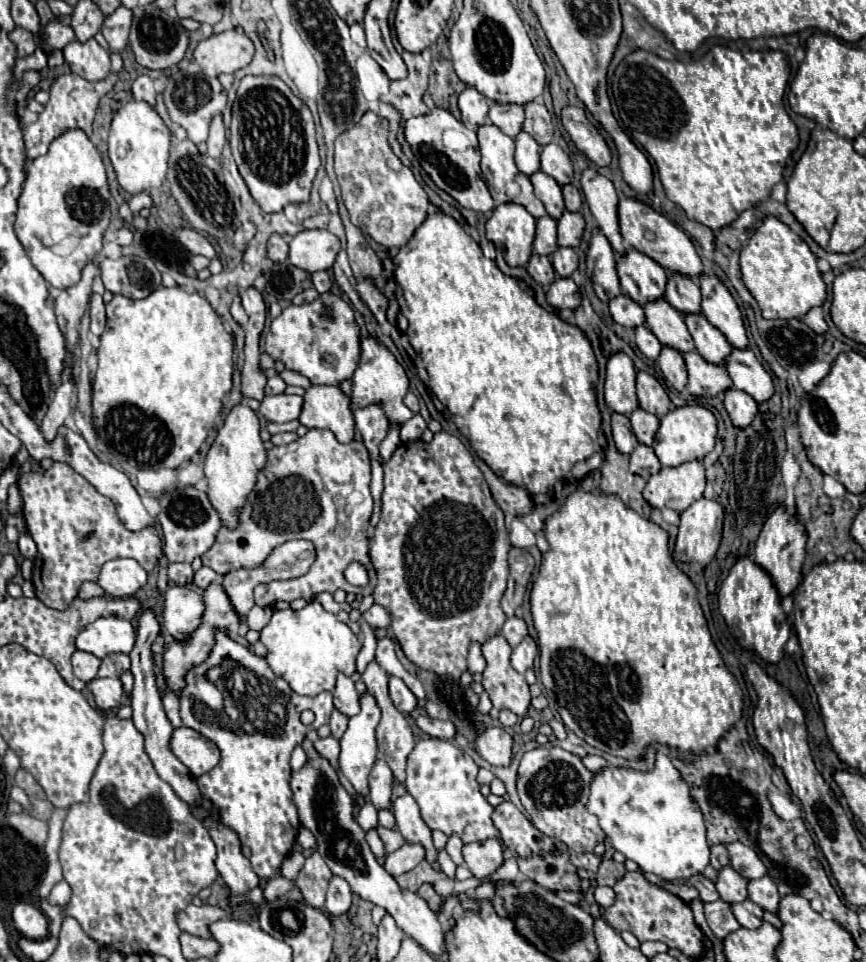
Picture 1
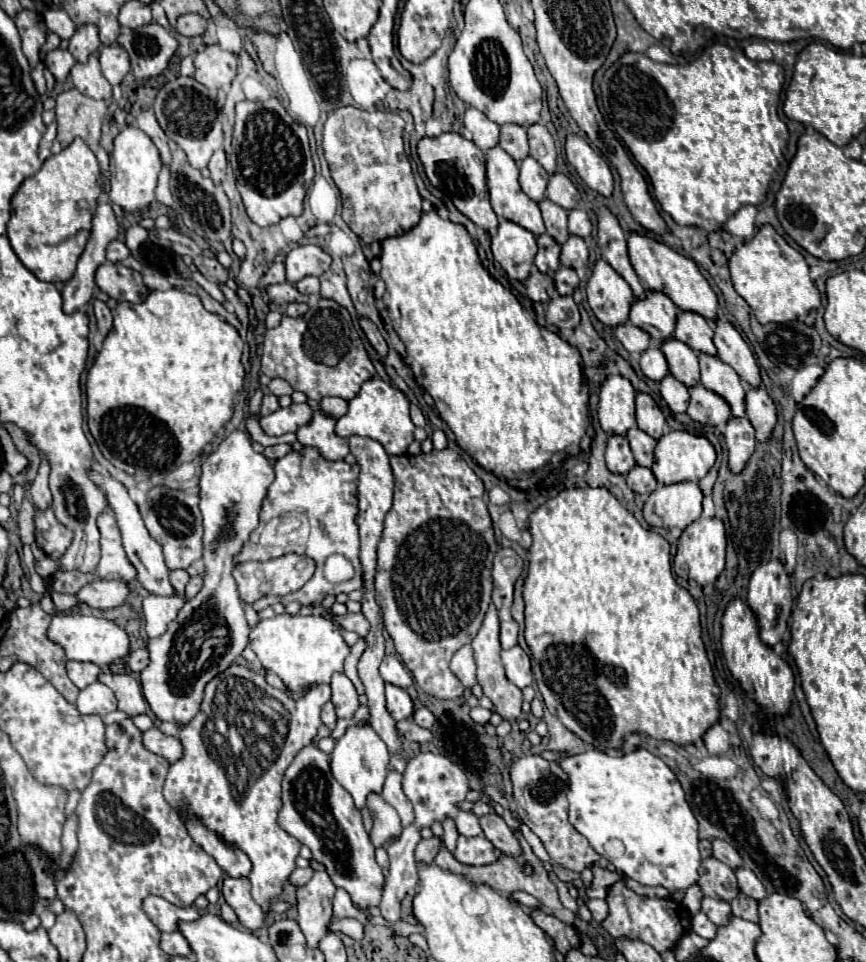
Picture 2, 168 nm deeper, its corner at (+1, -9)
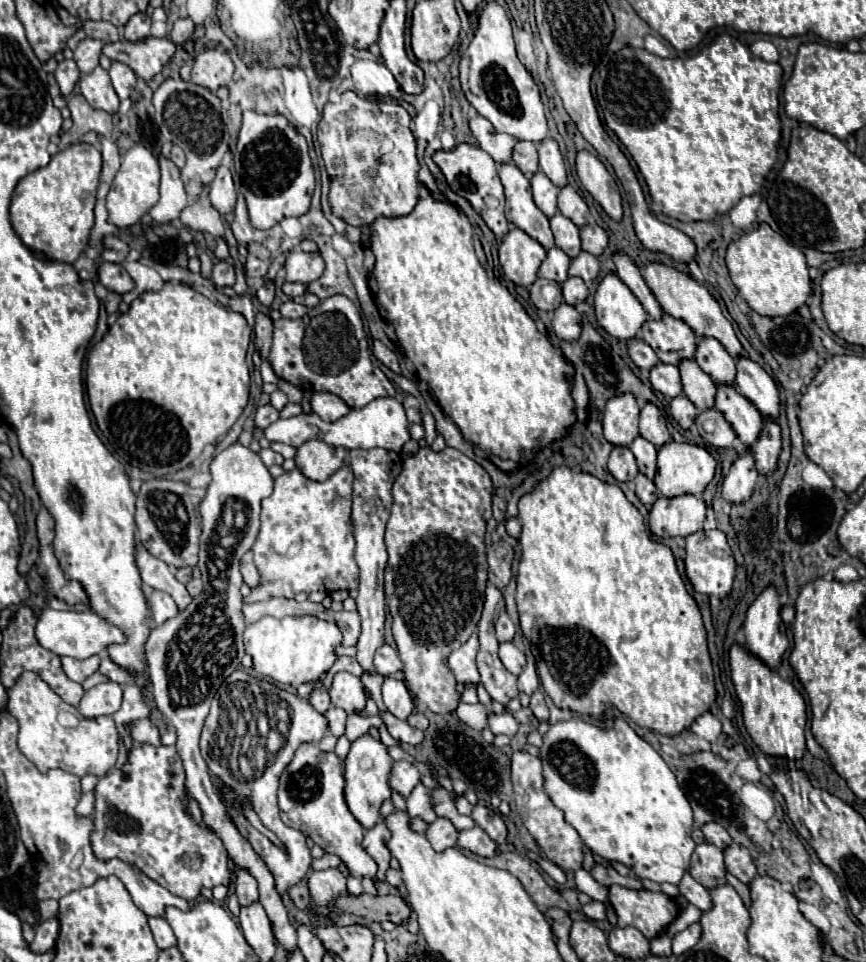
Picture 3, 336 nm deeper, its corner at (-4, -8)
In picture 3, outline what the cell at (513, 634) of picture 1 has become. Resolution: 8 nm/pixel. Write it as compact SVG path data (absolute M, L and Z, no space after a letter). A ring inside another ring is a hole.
M501 612L499 614L499 620L495 624L495 630L497 630L497 640L499 642L513 642L515 638L515 624L511 622L511 618L507 616L507 612Z

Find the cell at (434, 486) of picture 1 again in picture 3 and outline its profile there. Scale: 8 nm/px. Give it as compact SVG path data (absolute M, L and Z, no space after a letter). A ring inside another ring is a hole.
M427 446L403 460L403 470L393 484L393 508L385 532L385 546L389 552L385 600L393 618L393 636L403 660L405 680L419 702L437 714L453 712L461 702L457 680L447 668L447 656L469 640L483 612L489 568L485 530L491 518L491 490L491 478L477 462L455 448L435 452Z

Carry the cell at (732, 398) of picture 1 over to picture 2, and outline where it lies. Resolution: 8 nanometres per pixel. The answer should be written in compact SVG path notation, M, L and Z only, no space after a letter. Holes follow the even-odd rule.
M730 417L724 431L724 439L728 445L728 467L732 473L740 473L756 447L754 427L746 417Z

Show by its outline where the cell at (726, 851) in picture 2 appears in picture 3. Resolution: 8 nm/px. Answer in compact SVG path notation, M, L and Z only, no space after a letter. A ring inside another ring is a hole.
M715 822L705 824L701 830L703 830L707 842L713 844L713 846L717 846L719 850L725 850L729 844L733 844L733 840L731 840L731 836L725 832L725 828L719 826L719 824L715 824Z

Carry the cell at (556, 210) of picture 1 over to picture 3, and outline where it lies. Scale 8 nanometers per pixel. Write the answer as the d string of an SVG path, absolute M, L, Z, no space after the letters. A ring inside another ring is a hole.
M557 212L551 218L551 230L555 234L555 244L571 258L575 258L581 252L581 240L579 240L579 226L571 222L567 216Z

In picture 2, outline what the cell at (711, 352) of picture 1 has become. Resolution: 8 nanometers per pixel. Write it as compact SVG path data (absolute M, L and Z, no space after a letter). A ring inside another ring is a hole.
M698 353L700 359L700 373L702 373L702 385L710 389L712 393L718 393L732 409L734 417L746 415L746 389L740 381L740 377L730 369L726 363L722 363L718 357Z

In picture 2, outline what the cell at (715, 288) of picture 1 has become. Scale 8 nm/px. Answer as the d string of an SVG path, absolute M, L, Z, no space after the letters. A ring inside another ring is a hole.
M722 319L716 321L714 345L718 349L718 357L722 357L722 361L726 361L726 365L730 365L738 373L738 377L742 377L742 381L746 381L750 387L762 385L758 363L748 343L732 327L732 323L722 321Z

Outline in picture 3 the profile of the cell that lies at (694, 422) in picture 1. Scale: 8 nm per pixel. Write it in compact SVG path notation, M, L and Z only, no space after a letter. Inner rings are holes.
M667 442L659 448L657 456L657 476L655 486L663 496L681 496L681 494L701 494L705 486L713 480L715 474L715 458L701 446L689 442Z

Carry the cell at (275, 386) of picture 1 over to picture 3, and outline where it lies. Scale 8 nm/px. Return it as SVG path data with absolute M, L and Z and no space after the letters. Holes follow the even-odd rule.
M265 404L265 406L257 408L257 414L255 414L255 426L257 428L265 430L267 424L271 424L275 420L279 420L279 410L277 408L273 408L271 404Z

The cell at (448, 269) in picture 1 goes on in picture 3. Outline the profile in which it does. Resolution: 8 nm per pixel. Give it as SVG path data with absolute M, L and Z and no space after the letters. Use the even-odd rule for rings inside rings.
M431 196L421 198L415 206L415 210L407 216L401 218L377 218L373 222L373 236L371 236L371 250L375 252L375 278L379 282L379 292L377 300L385 306L387 310L387 320L393 324L395 334L403 346L404 355L415 364L417 376L427 382L433 394L437 396L441 408L447 412L447 416L459 426L463 438L469 444L475 444L489 456L497 456L501 460L513 460L519 462L519 454L523 452L537 452L545 446L549 446L555 440L565 438L567 430L575 424L575 402L571 398L571 384L567 388L567 382L573 378L575 368L571 362L565 360L565 356L547 340L545 334L541 334L533 322L533 318L523 310L523 306L515 300L515 296L493 276L485 270L481 264L477 252L475 252L476 235L463 212L459 212L453 204L449 202L439 202Z

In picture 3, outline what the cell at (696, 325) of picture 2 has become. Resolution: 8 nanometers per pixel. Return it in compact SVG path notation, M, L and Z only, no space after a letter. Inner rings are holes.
M697 338L697 350L695 350L695 362L713 378L713 380L727 380L727 384L733 384L735 380L735 360L733 356L723 348L723 344L715 338Z

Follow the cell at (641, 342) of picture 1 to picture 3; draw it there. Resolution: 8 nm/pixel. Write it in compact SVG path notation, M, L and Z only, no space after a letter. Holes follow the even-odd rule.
M657 362L651 370L649 370L649 382L655 390L663 392L667 398L679 396L681 390L681 376L679 376L679 368L673 364L663 364Z

